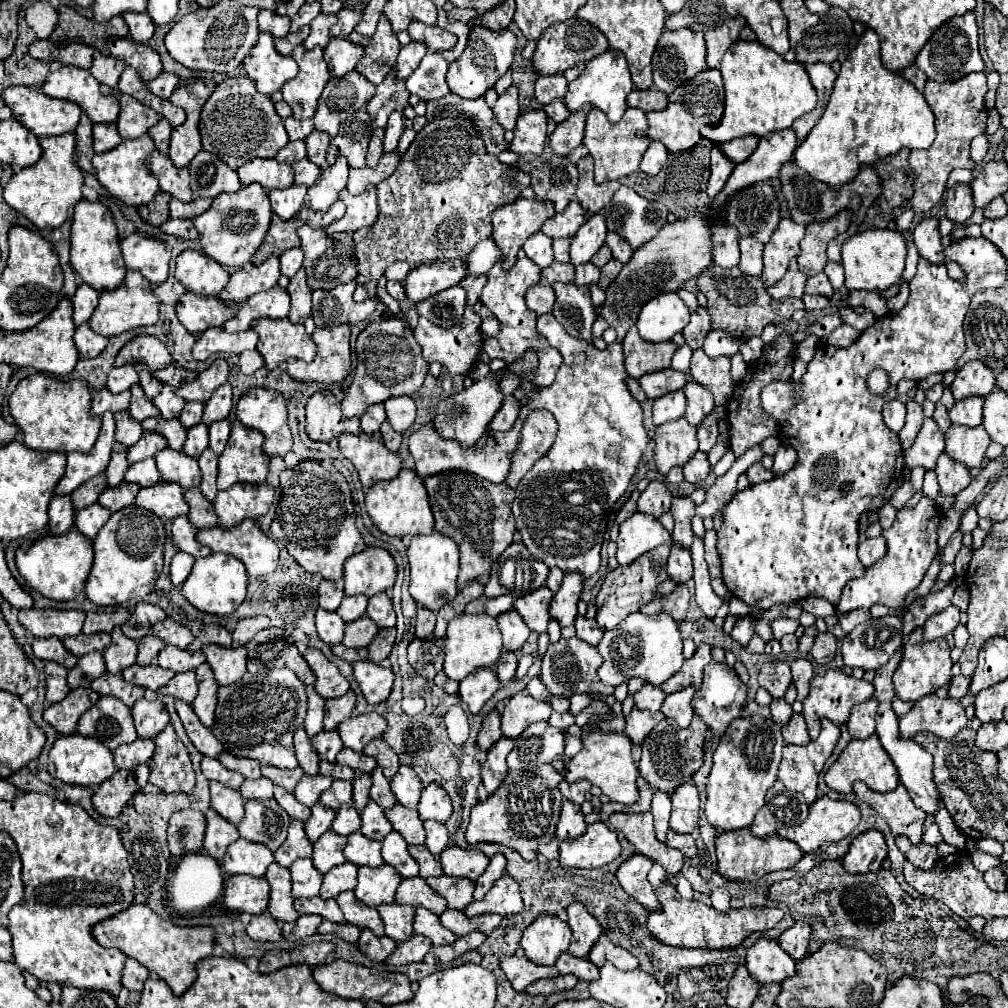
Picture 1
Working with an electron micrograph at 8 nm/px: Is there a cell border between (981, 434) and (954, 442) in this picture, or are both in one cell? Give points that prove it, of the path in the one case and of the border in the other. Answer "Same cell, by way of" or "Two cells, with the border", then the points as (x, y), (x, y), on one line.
Same cell, by way of (967, 439)

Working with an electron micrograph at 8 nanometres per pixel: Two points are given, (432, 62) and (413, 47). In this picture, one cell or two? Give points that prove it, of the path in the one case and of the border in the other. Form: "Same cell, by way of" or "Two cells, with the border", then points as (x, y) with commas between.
Two cells, with the border (406, 80), (420, 65), (428, 50)

